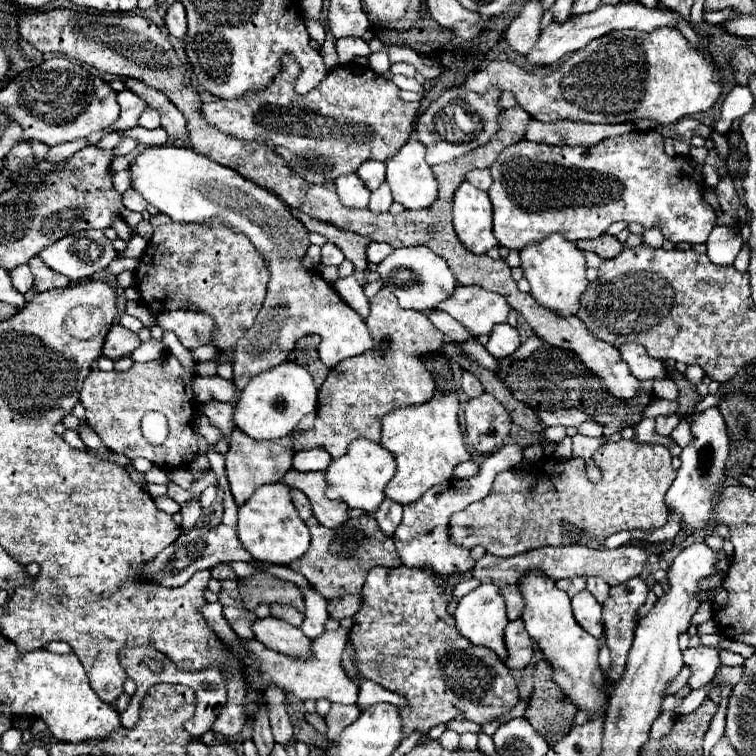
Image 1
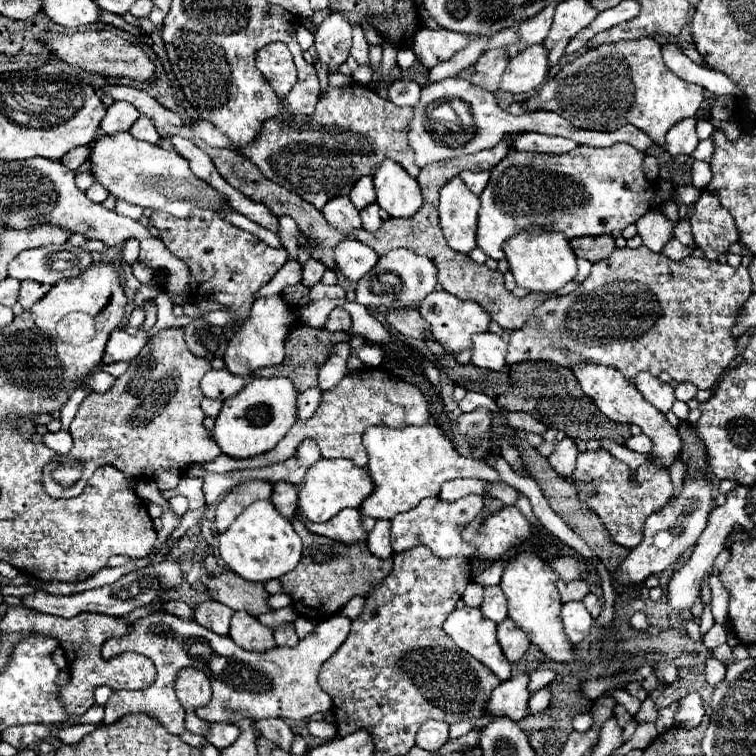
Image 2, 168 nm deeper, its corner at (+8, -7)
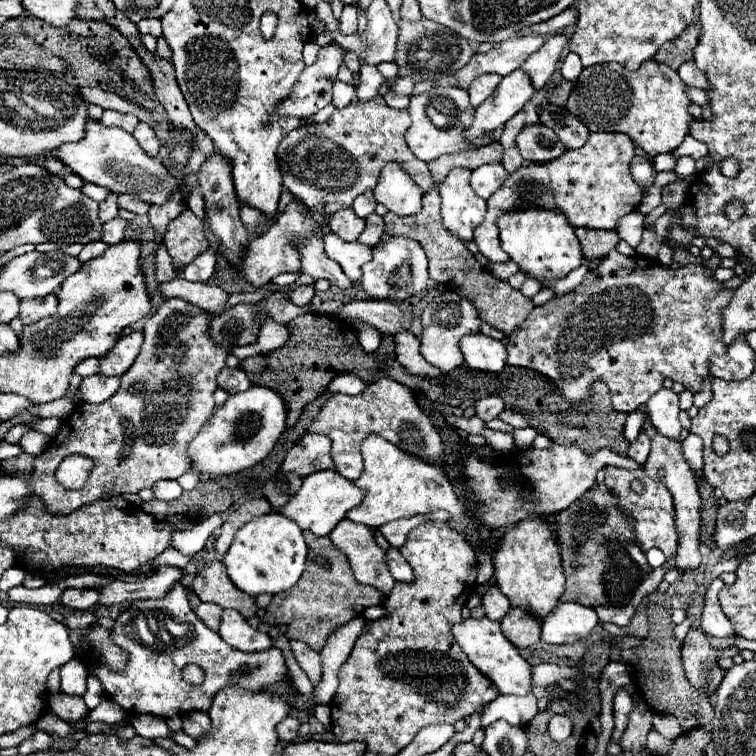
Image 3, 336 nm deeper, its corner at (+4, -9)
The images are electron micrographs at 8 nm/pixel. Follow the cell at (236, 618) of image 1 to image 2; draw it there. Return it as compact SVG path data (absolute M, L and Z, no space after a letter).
M205 601L195 609L195 621L199 625L211 629L217 635L229 633L231 617L233 617L233 611L219 601Z

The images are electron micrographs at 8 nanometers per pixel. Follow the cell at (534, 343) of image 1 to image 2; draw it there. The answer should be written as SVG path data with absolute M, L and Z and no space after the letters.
M645 245L637 247L637 249L615 249L611 253L611 257L599 261L593 265L591 275L569 295L563 297L547 297L547 301L535 311L535 317L531 321L527 321L527 325L519 331L511 333L509 339L509 353L507 353L507 363L521 363L521 361L555 361L563 367L571 367L579 361L593 361L593 363L603 363L603 365L613 365L617 367L629 381L633 381L635 373L639 371L649 371L653 375L659 375L661 371L667 371L675 381L689 381L693 385L697 385L697 389L715 389L719 385L719 379L727 373L727 369L733 365L735 359L741 357L739 351L739 339L731 337L731 329L735 327L735 321L741 313L741 305L749 299L751 295L751 277L749 271L741 265L741 267L731 267L727 263L719 263L719 261L709 261L709 259L697 259L697 257L683 257L679 261L669 259L665 253L653 253L651 249L647 249Z

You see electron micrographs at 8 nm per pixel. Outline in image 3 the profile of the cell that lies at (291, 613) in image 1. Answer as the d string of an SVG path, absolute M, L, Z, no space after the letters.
M291 641L291 649L293 649L293 655L297 659L297 663L301 665L301 669L309 675L311 683L319 683L321 679L321 663L319 663L319 653L313 651L311 647L303 645L301 641Z

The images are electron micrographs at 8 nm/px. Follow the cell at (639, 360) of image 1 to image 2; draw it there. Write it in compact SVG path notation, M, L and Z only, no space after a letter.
M643 371L635 377L635 387L643 393L643 397L655 405L661 413L667 413L675 401L675 393L673 387L669 383L663 383L659 377Z

